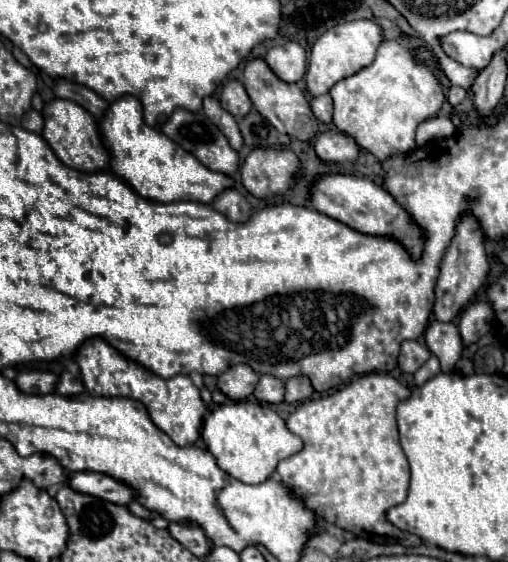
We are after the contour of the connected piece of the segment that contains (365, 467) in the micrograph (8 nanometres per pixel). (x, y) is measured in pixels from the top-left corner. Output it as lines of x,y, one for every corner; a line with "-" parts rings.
365,374
335,394
307,400
299,404
299,408
289,416
287,428
303,440
303,450
281,460
277,472
285,484
289,484
295,494
299,494
307,508
315,510
323,520
337,524
339,528
349,530
351,534
371,540
371,542
399,542
403,546
419,546
423,540
409,532
399,530
391,522
387,522
387,510
395,504
401,504
407,498
409,488
409,462
399,444
399,430
395,420
395,410
401,400
407,400
411,390
399,384
389,374

